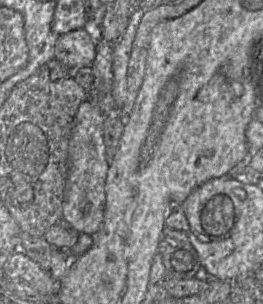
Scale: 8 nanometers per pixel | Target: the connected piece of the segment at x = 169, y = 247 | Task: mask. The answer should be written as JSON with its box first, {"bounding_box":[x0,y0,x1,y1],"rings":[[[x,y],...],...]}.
{"bounding_box":[158,227,201,280],"rings":[[[165,227],[158,252],[162,256],[167,273],[179,280],[195,278],[201,263],[187,233]]]}

